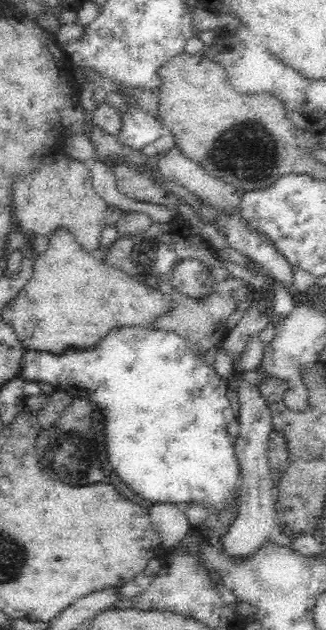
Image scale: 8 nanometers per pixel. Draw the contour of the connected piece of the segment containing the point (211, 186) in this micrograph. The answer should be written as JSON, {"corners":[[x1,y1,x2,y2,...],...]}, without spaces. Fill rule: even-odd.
{"corners":[[177,145,160,154,154,171,160,179,173,180,199,196,206,206,221,207,222,212,233,213,244,194,244,190,207,174,198,162,187,158]]}

